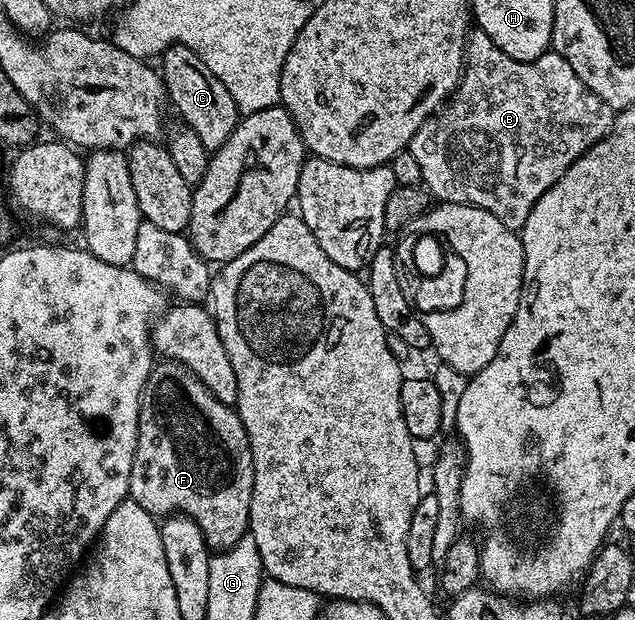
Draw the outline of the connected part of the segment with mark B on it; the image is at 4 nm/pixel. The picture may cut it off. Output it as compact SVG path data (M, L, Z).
M478 28L464 40L464 72L456 91L446 105L425 120L422 128L408 141L408 149L422 168L422 183L433 199L461 202L489 210L506 228L523 230L530 208L598 140L612 127L614 112L566 64L561 54L549 52L538 60L514 60Z

